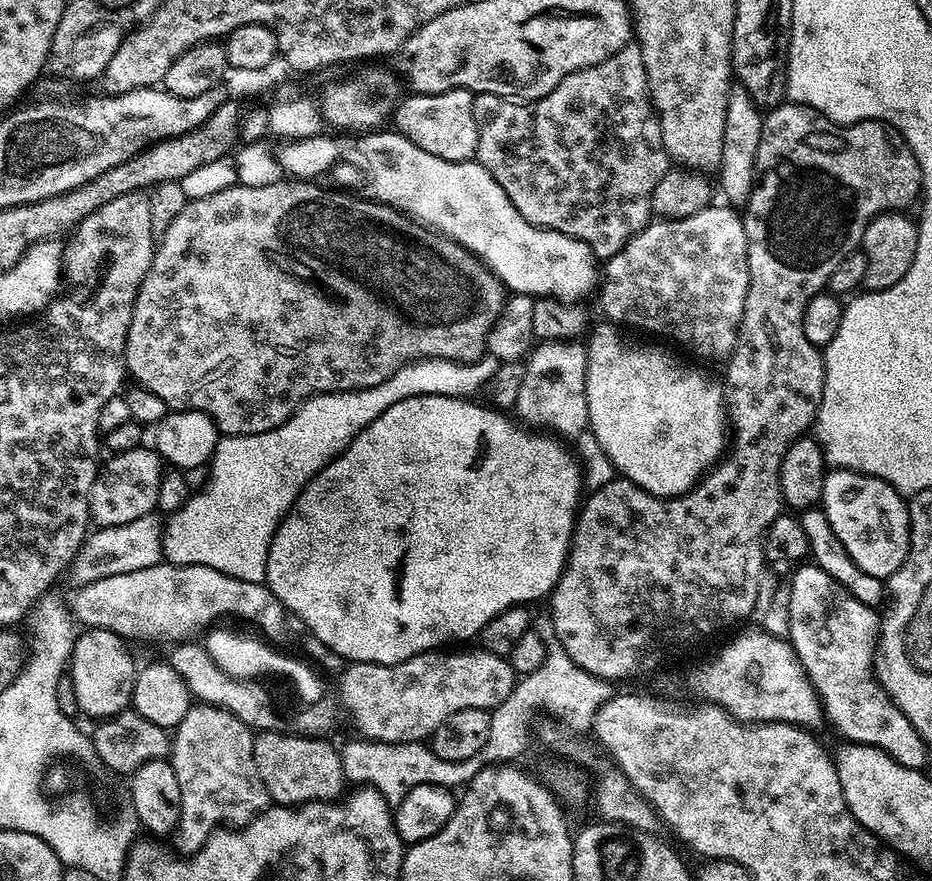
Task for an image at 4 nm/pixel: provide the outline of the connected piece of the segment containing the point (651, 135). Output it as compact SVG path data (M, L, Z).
M630 42L618 54L562 78L550 94L535 103L478 92L473 95L472 105L478 126L475 159L506 190L514 210L526 222L578 238L606 262L653 219L650 198L662 174L668 172L670 161L662 142L660 117L648 94L639 44Z

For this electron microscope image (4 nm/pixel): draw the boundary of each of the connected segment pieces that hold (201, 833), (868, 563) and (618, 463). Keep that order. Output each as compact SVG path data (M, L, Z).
M193 703L186 718L182 718L182 722L171 737L170 759L174 766L174 774L178 774L180 791L180 823L178 835L175 837L177 838L175 847L181 853L196 852L221 826L243 826L269 807L268 791L262 778L258 778L258 766L254 766L253 729L248 728L238 718L234 718L230 710L214 704Z
M845 468L829 471L824 478L822 510L827 514L838 542L846 546L846 554L866 574L887 581L908 556L908 505L905 497L882 478L851 472Z
M603 323L597 328L595 325L586 340L589 429L623 479L633 480L639 488L645 488L654 496L682 496L695 488L705 473L725 455L724 443L730 440L730 417L724 385L717 377L715 380L710 373L692 364L672 360L662 345L639 344L623 336L615 323Z

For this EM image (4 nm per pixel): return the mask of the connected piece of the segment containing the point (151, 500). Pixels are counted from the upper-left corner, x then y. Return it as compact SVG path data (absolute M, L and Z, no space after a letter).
M143 446L109 455L96 473L94 486L90 486L88 515L91 523L102 528L122 526L134 522L134 518L142 518L157 511L161 471L159 454Z

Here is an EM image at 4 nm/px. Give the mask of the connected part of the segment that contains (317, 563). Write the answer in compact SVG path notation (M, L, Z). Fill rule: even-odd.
M411 396L402 402L394 402L386 414L374 418L370 426L354 437L345 452L330 461L300 491L291 510L280 521L266 562L268 588L280 599L285 610L295 619L297 616L312 631L309 633L315 639L321 640L344 661L397 664L423 652L443 649L451 645L448 644L451 640L479 637L482 626L486 626L494 614L502 614L507 608L531 605L531 600L540 600L543 596L545 599L555 588L568 559L568 546L572 543L574 517L582 491L581 465L571 451L568 453L560 445L563 443L559 439L533 434L515 419L507 420L503 411L476 402L459 396Z

